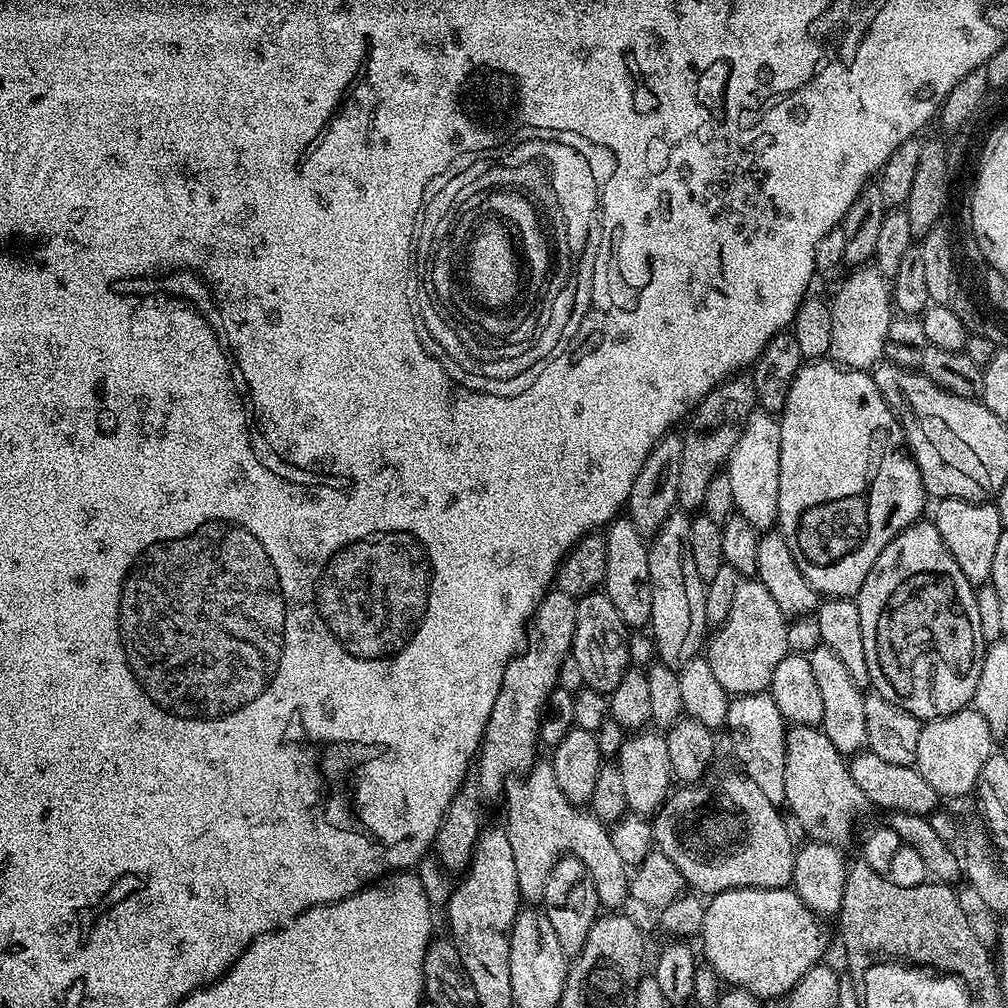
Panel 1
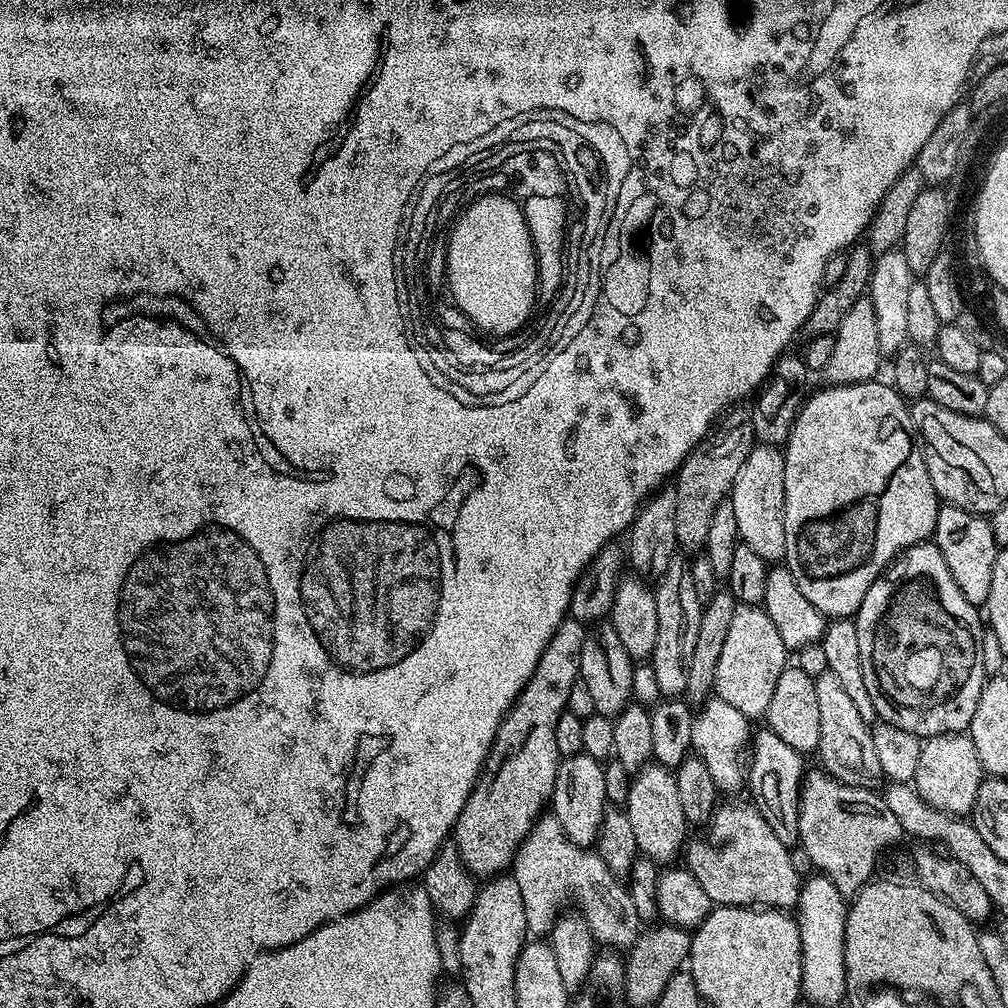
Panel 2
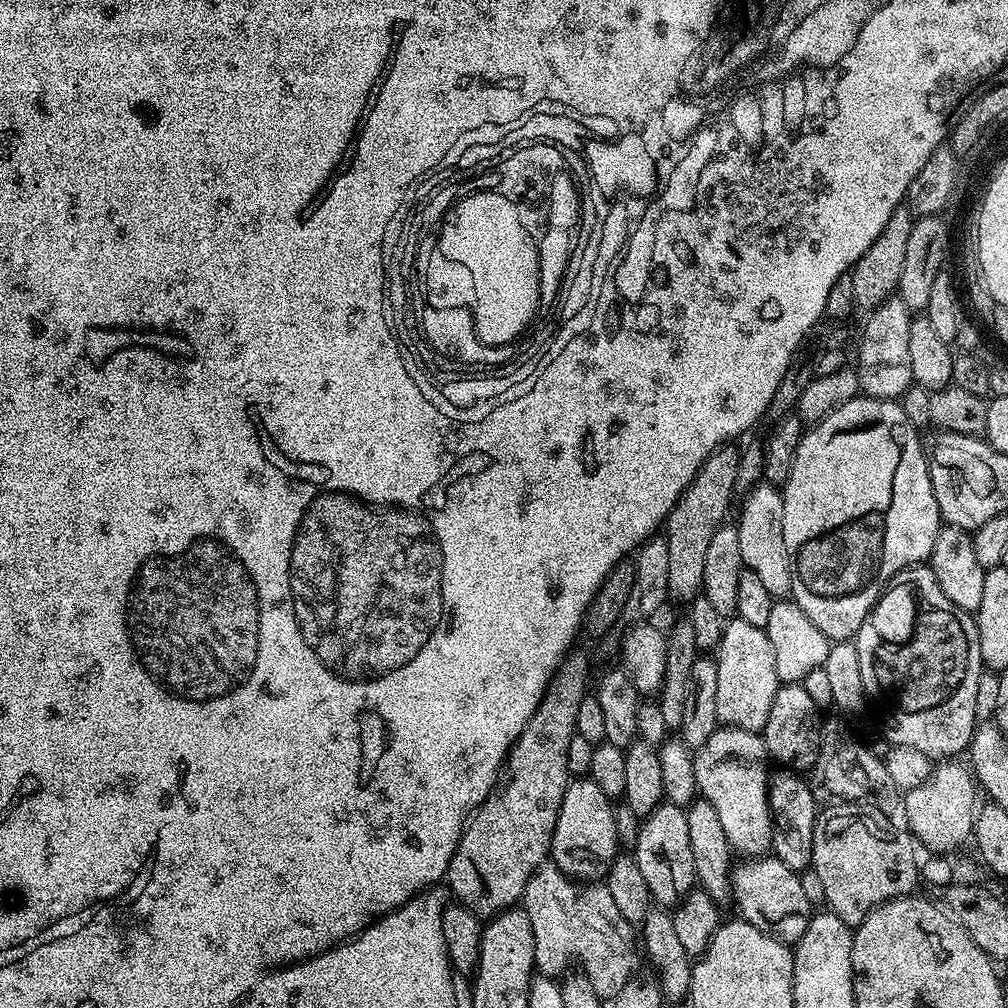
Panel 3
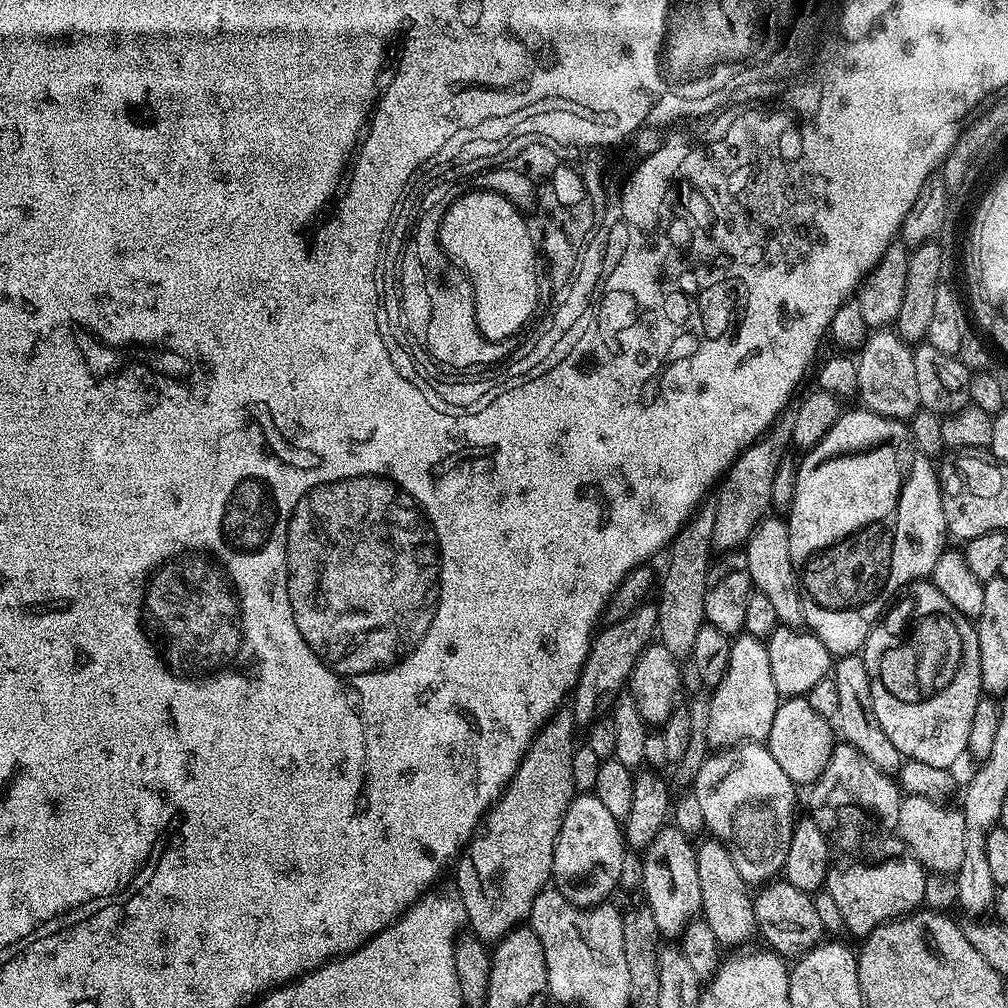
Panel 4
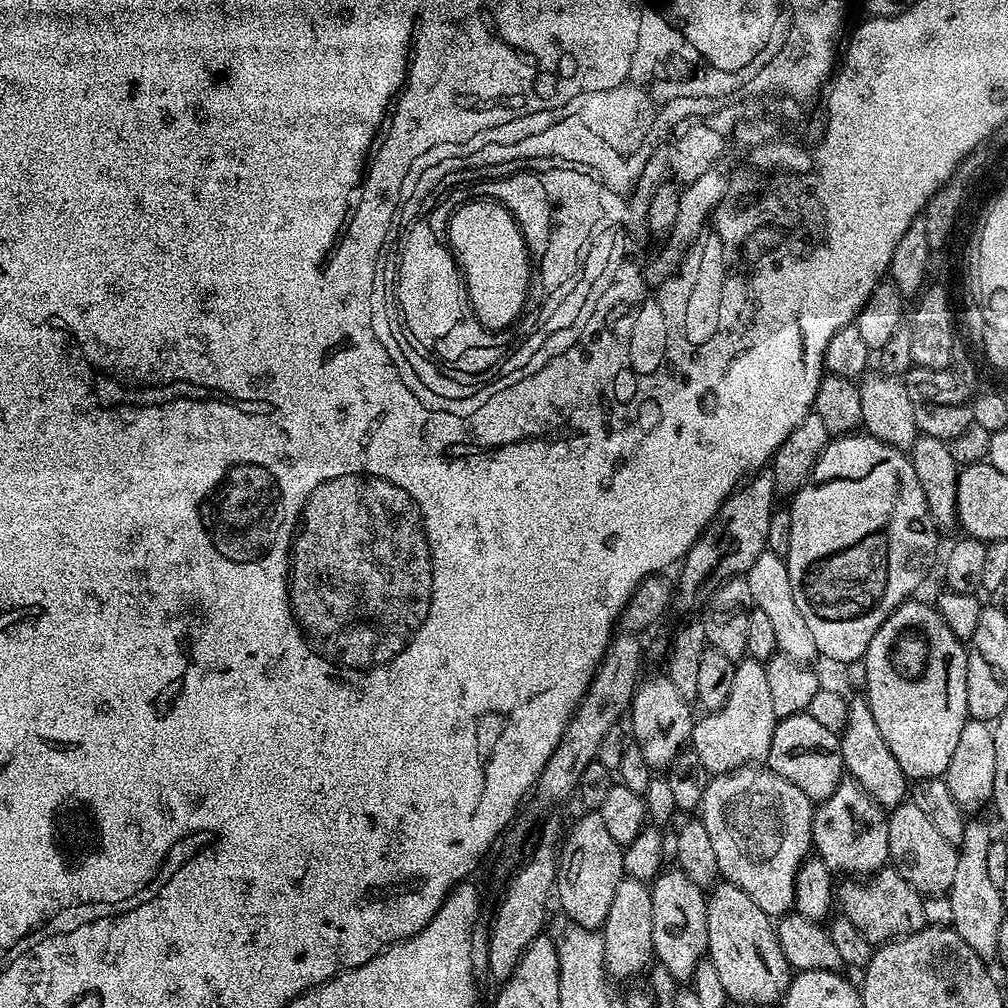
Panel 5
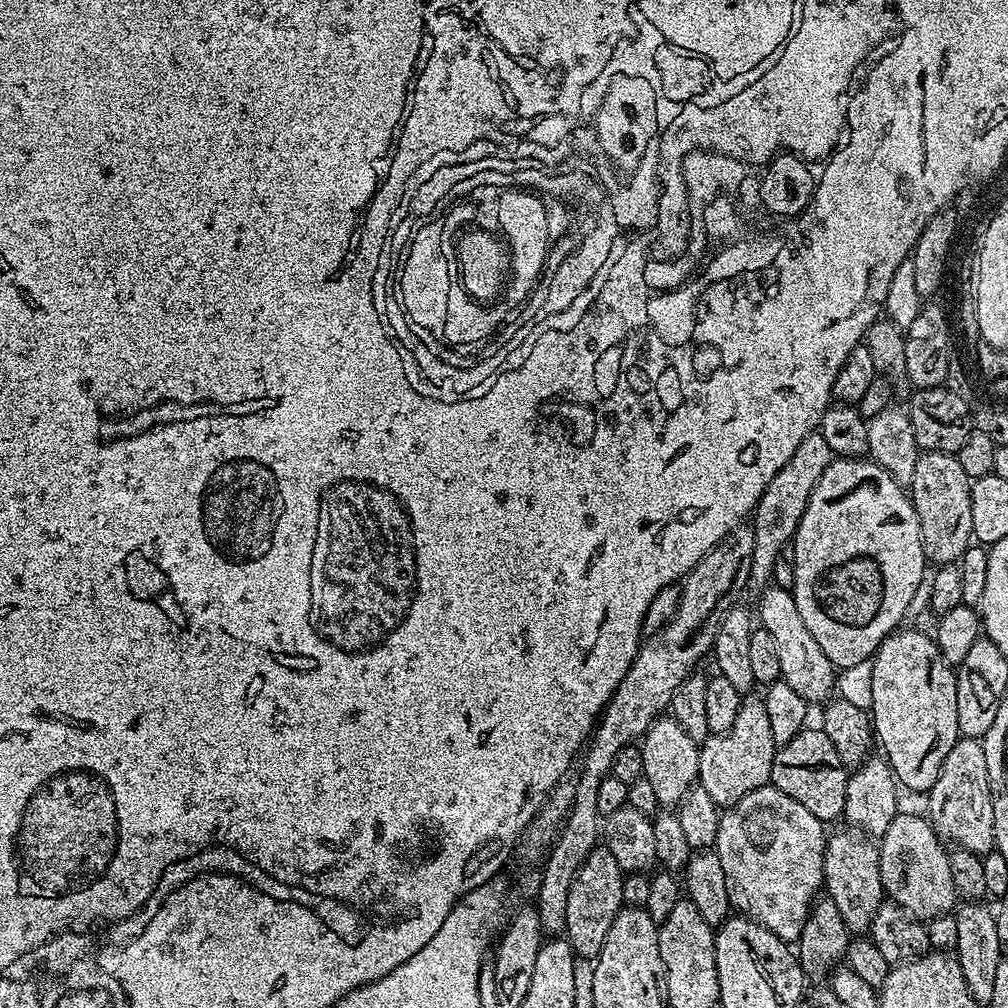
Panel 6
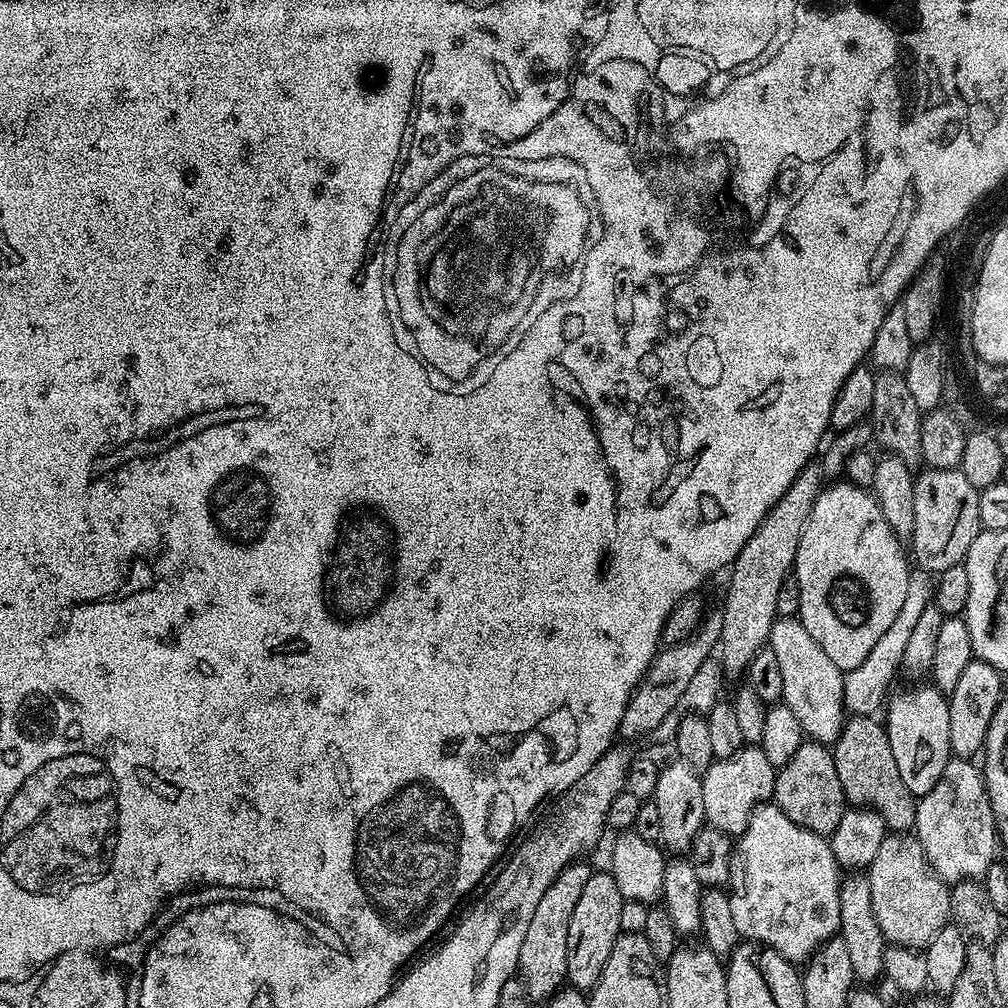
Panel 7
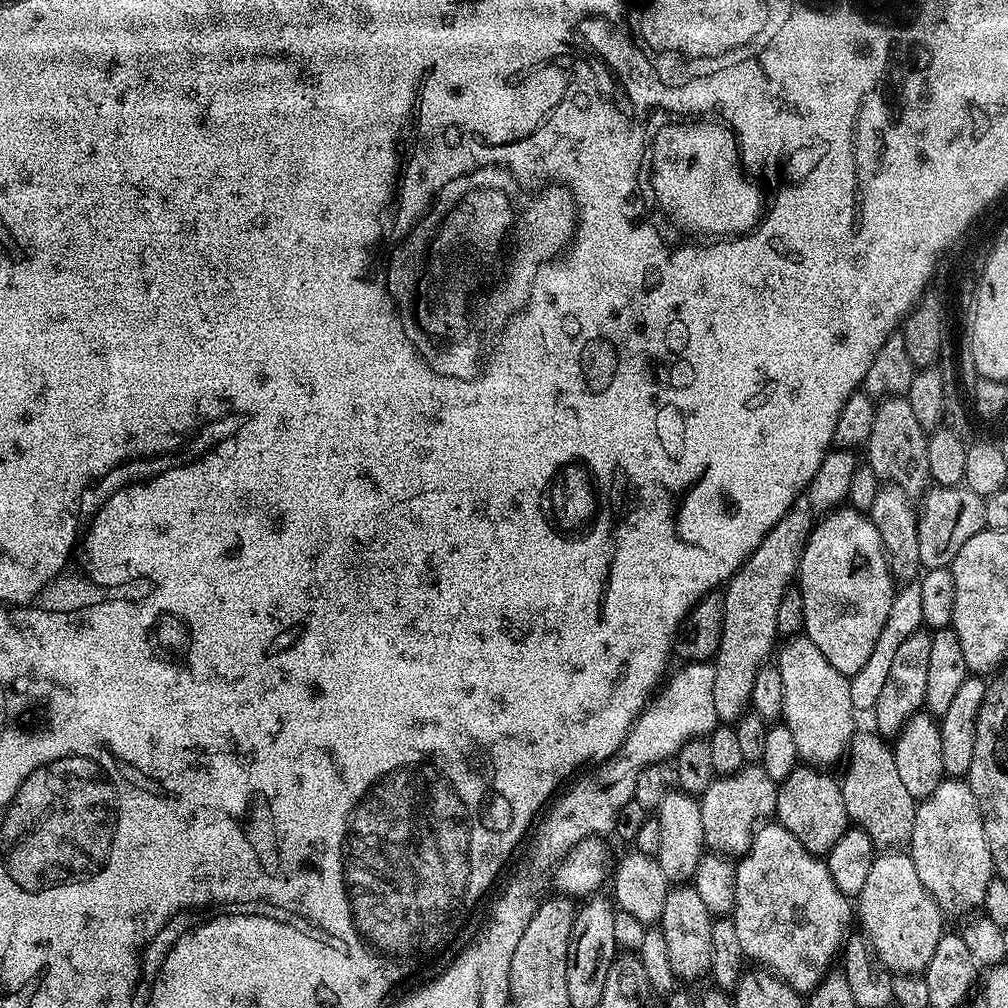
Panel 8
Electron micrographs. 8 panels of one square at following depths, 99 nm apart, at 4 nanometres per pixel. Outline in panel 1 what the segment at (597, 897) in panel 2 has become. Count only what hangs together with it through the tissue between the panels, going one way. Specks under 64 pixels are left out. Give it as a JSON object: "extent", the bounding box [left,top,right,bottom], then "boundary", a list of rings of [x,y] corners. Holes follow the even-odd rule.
{"extent":[503,762,629,910],"boundary":[[[540,762],[528,769],[523,774],[517,774],[509,778],[504,784],[503,797],[508,798],[508,821],[506,827],[510,838],[510,851],[514,854],[514,870],[518,870],[518,886],[521,897],[528,902],[536,902],[544,895],[546,878],[553,864],[557,864],[560,857],[571,853],[586,866],[588,873],[596,884],[598,898],[601,905],[608,910],[616,910],[619,904],[629,903],[628,881],[629,869],[618,858],[618,850],[614,850],[612,833],[609,829],[592,815],[591,811],[577,806],[562,794],[557,780],[554,778],[554,770],[551,763]]]}

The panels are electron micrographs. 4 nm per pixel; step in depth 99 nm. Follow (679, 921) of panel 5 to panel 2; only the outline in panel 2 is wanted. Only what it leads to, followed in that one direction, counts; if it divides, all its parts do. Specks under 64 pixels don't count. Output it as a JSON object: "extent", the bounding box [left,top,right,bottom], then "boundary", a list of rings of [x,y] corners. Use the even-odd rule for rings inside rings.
{"extent":[626,762,685,866],"boundary":[[[649,762],[631,777],[626,811],[630,826],[634,829],[637,853],[645,860],[652,860],[657,866],[668,866],[681,855],[685,839],[682,802],[678,802],[676,777],[664,765]],[[684,836],[684,837],[683,837]],[[680,839],[681,844],[680,844]]]}

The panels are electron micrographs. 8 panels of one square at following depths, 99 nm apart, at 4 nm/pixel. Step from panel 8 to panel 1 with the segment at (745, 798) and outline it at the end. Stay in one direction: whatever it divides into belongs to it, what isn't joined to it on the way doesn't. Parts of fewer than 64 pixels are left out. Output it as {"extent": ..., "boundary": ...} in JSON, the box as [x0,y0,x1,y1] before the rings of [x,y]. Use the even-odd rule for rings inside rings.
{"extent":[706,578,789,697],"boundary":[[[755,578],[739,581],[730,614],[723,624],[711,633],[706,644],[706,659],[714,678],[733,697],[768,692],[772,686],[774,669],[784,656],[789,655],[786,646],[786,617],[778,610],[766,586]]]}

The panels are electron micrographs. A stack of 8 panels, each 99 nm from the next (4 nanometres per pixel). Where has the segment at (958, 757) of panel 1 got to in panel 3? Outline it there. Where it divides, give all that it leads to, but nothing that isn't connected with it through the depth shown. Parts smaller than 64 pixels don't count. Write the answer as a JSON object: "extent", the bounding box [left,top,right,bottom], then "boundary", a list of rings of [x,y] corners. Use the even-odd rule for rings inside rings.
{"extent":[902,758,978,854],"boundary":[[[952,758],[937,763],[929,772],[927,780],[907,789],[902,796],[902,812],[904,808],[908,831],[919,843],[921,840],[932,854],[952,854],[955,848],[962,847],[967,840],[969,843],[972,836],[974,809],[978,804],[978,784],[967,767],[964,769],[956,763],[960,762]]]}

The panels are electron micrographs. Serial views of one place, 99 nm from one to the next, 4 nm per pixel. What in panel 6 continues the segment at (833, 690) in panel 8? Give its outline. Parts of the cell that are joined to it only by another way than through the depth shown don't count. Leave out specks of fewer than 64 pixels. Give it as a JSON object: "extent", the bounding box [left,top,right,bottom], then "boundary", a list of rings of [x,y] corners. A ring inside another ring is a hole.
{"extent":[758,586,837,701],"boundary":[[[768,586],[761,592],[764,593],[760,596],[758,624],[774,637],[774,643],[778,649],[778,659],[782,665],[780,671],[782,679],[790,686],[794,686],[794,690],[798,690],[798,694],[802,694],[804,700],[827,701],[830,696],[828,691],[832,692],[837,683],[837,673],[834,671],[830,658],[826,658],[826,654],[822,654],[822,646],[818,646],[818,642],[814,642],[814,634],[810,634],[810,630],[806,630],[806,622],[802,622],[802,614],[798,614],[798,602],[792,597],[791,591],[786,588]]]}

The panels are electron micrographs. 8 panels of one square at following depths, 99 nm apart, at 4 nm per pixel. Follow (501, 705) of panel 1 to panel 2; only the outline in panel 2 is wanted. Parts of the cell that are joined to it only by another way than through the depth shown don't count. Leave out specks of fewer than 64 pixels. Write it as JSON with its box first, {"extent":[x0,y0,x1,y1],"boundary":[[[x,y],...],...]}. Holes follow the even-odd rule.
{"extent":[454,618,586,878],"boundary":[[[571,618],[561,621],[550,638],[542,658],[536,663],[534,674],[526,682],[510,711],[504,715],[504,720],[492,743],[492,750],[488,753],[488,759],[484,761],[484,769],[476,779],[476,787],[473,788],[456,822],[454,829],[456,849],[466,870],[476,878],[495,878],[511,869],[516,851],[520,849],[522,842],[530,834],[532,825],[540,819],[549,803],[554,790],[554,778],[558,774],[558,766],[562,759],[558,742],[554,742],[554,730],[558,726],[558,718],[567,709],[570,686],[576,684],[580,674],[580,655],[585,635],[586,628],[581,621]]]}

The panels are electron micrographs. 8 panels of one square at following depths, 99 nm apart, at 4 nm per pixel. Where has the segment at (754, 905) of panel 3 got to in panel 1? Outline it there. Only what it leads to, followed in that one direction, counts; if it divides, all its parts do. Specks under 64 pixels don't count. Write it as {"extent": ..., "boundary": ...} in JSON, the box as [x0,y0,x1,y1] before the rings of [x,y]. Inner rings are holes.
{"extent":[650,766,796,894],"boundary":[[[713,766],[695,784],[684,784],[680,786],[677,792],[669,791],[665,795],[664,803],[656,809],[650,820],[652,838],[655,847],[662,854],[666,854],[666,858],[670,858],[670,862],[674,862],[674,866],[678,866],[685,885],[697,893],[705,894],[704,892],[708,892],[707,894],[715,894],[726,890],[734,890],[735,888],[787,888],[792,883],[792,871],[794,870],[796,854],[790,846],[789,837],[786,834],[786,826],[784,825],[785,817],[782,813],[780,814],[780,811],[781,809],[777,805],[772,804],[770,798],[766,798],[766,794],[762,794],[762,790],[758,790],[758,786],[739,767],[719,768],[719,766]]]}

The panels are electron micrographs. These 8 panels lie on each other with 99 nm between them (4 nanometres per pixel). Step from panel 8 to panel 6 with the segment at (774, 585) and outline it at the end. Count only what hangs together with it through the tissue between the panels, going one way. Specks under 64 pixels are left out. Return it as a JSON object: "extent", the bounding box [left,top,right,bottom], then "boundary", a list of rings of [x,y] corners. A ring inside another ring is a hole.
{"extent":[750,430,833,586],"boundary":[[[817,430],[802,438],[802,443],[798,450],[794,450],[790,462],[786,462],[786,466],[782,466],[782,470],[778,470],[778,474],[770,478],[770,486],[766,486],[762,498],[756,503],[754,519],[750,524],[754,534],[751,579],[755,583],[757,580],[760,586],[764,586],[771,581],[774,562],[785,551],[789,541],[795,537],[802,514],[806,514],[810,494],[814,486],[818,486],[818,478],[826,474],[826,466],[830,466],[833,459],[830,442],[826,442],[824,435]]]}

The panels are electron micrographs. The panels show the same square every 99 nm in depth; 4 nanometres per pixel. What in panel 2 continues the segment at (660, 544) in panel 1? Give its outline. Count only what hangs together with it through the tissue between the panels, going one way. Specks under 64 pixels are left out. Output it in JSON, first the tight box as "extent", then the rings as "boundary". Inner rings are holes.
{"extent":[650,562,702,698],"boundary":[[[673,562],[655,581],[654,591],[658,602],[658,642],[654,642],[650,663],[658,677],[661,697],[680,698],[685,695],[689,681],[690,662],[693,660],[694,646],[697,645],[702,609],[698,594],[694,594],[689,565]]]}

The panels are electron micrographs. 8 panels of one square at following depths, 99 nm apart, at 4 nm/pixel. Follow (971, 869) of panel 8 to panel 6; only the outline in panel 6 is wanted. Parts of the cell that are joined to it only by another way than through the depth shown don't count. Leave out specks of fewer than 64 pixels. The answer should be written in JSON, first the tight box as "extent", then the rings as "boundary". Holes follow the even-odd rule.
{"extent":[927,737,994,856],"boundary":[[[961,737],[946,754],[938,781],[927,793],[929,823],[943,839],[956,840],[952,842],[959,847],[979,856],[985,855],[993,849],[994,810],[991,797],[986,754],[982,751],[980,741]]]}

